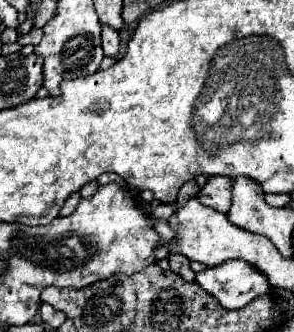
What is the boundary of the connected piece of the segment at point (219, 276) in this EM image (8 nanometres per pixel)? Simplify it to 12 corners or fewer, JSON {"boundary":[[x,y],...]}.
{"boundary":[[229,260],[195,280],[227,310],[269,290],[265,276]]}

